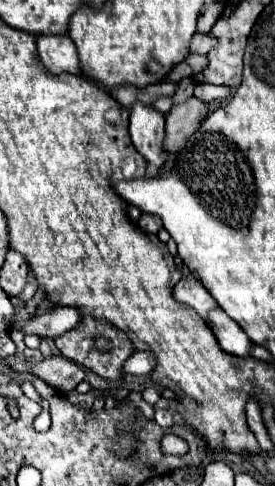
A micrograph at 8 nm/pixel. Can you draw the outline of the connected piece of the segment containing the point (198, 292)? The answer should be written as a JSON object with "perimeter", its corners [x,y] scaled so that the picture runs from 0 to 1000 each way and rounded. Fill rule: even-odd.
{"perimeter":[[[662,543],[662,556],[655,556],[655,560],[662,560],[662,576],[633,588],[633,613],[640,613],[655,626],[669,626],[669,630],[713,638],[713,642],[756,663],[756,646],[793,634],[785,617],[778,617],[778,613],[764,609],[764,601],[735,588],[735,580],[720,580],[720,576],[698,568],[698,560],[691,560],[669,543]]]}

